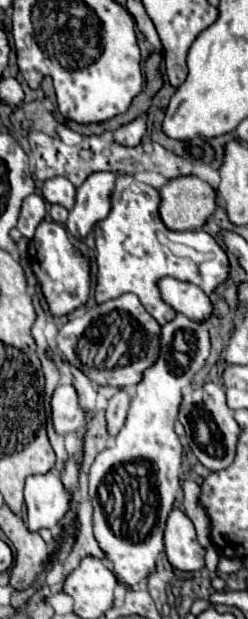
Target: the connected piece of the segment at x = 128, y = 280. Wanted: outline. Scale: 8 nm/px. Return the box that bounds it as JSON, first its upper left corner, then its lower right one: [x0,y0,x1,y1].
[94,176,226,324]

